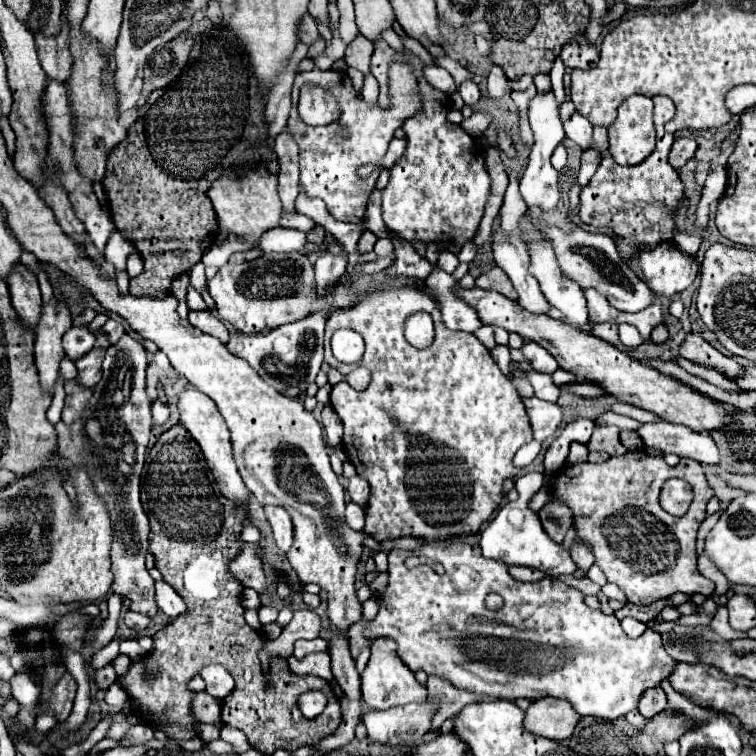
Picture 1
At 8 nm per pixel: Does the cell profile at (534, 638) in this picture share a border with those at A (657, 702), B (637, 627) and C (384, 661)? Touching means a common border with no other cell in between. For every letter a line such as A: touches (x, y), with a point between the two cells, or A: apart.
A: touches (643, 692)
B: touches (627, 636)
C: touches (394, 652)

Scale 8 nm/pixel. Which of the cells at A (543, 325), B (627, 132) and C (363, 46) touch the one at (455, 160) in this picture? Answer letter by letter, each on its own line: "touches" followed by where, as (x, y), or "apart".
A: apart
B: apart
C: touches (371, 58)

